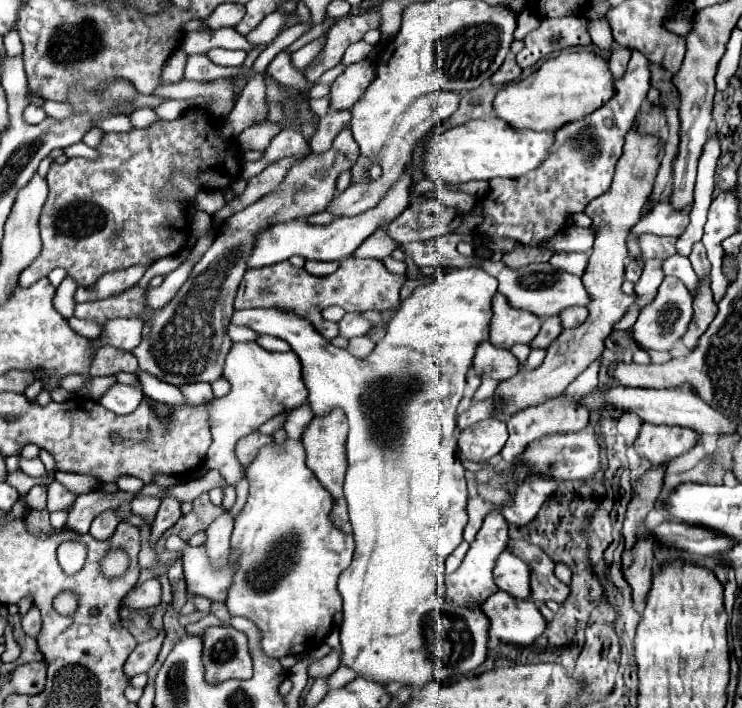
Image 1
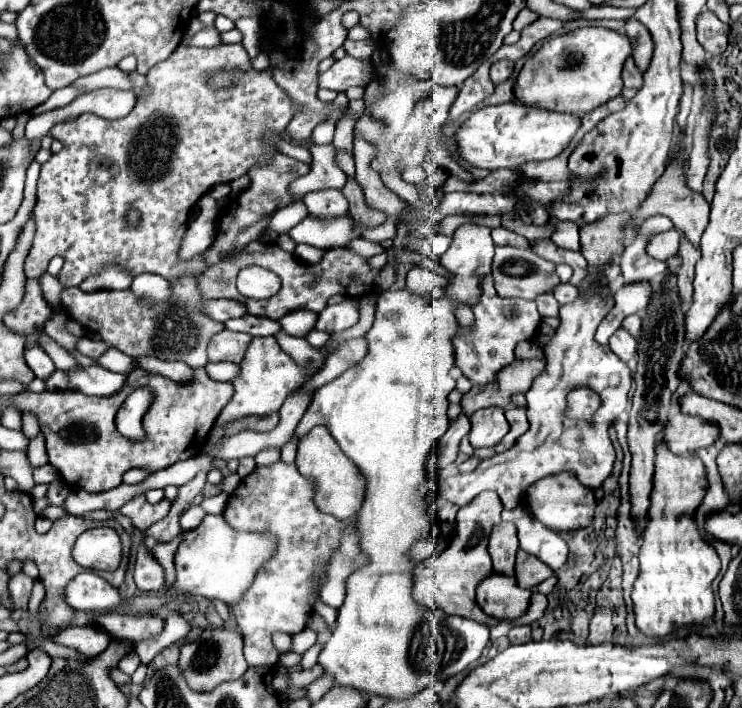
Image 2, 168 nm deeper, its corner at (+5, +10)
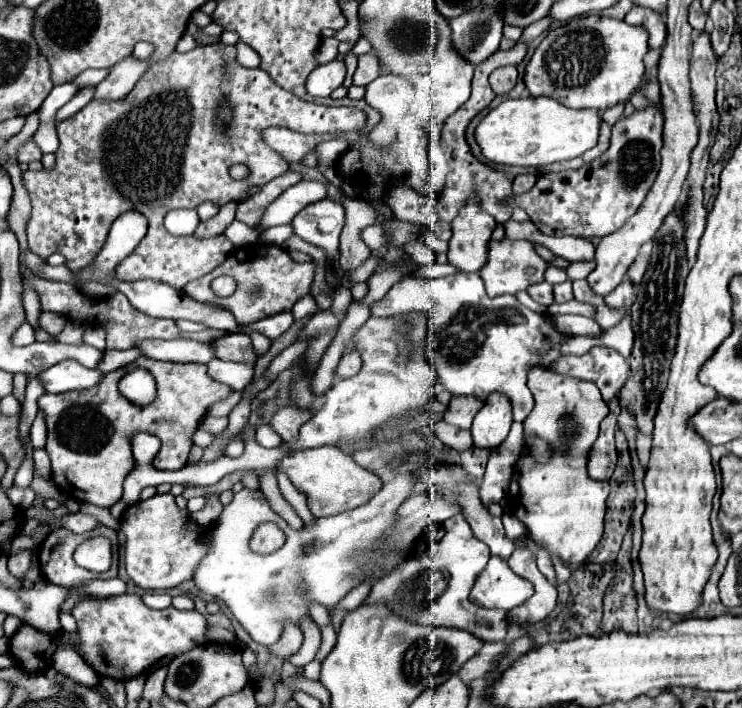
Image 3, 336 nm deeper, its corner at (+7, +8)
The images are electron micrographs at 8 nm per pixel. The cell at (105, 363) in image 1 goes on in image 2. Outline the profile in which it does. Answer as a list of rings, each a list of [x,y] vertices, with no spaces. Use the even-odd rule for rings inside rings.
[[[79,338],[77,340],[77,350],[89,358],[97,358],[101,356],[105,350],[109,350],[109,344],[103,344],[103,342],[95,342],[91,338]]]

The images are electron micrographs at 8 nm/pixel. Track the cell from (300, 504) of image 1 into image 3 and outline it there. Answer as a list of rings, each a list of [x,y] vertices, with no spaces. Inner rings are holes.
[[[289,622],[289,624],[285,624],[285,630],[281,634],[281,650],[273,650],[273,656],[287,660],[291,654],[295,654],[299,650],[301,642],[303,642],[303,634],[301,634],[299,626]]]

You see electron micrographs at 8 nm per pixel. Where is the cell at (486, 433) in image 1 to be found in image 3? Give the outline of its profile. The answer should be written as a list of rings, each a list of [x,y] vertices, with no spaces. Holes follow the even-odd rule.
[[[501,394],[489,396],[489,400],[485,400],[485,406],[477,412],[471,426],[475,446],[487,450],[497,448],[507,438],[511,422],[513,418],[509,400],[505,400],[505,396]]]

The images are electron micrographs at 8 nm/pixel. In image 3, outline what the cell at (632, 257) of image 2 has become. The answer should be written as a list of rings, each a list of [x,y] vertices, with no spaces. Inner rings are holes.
[[[625,278],[625,280],[613,290],[613,294],[609,294],[609,296],[605,298],[605,302],[607,302],[609,306],[615,306],[615,308],[619,308],[619,306],[631,306],[631,304],[633,304],[633,296],[635,296],[635,284],[633,284],[629,278]]]

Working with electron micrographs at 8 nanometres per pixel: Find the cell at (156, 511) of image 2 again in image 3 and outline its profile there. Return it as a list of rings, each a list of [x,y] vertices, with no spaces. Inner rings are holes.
[[[155,494],[149,500],[131,504],[121,516],[121,530],[127,536],[125,564],[129,578],[145,590],[167,590],[191,580],[197,560],[205,556],[207,544],[199,540],[197,532],[185,532],[189,520],[187,512],[181,512],[171,494]]]

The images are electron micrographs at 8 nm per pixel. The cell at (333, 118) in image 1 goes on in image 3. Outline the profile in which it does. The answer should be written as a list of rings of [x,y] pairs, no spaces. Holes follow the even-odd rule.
[[[373,52],[363,54],[363,56],[359,56],[359,64],[357,64],[357,70],[353,74],[353,86],[367,86],[379,74],[381,74],[381,66],[379,66],[377,56]]]

